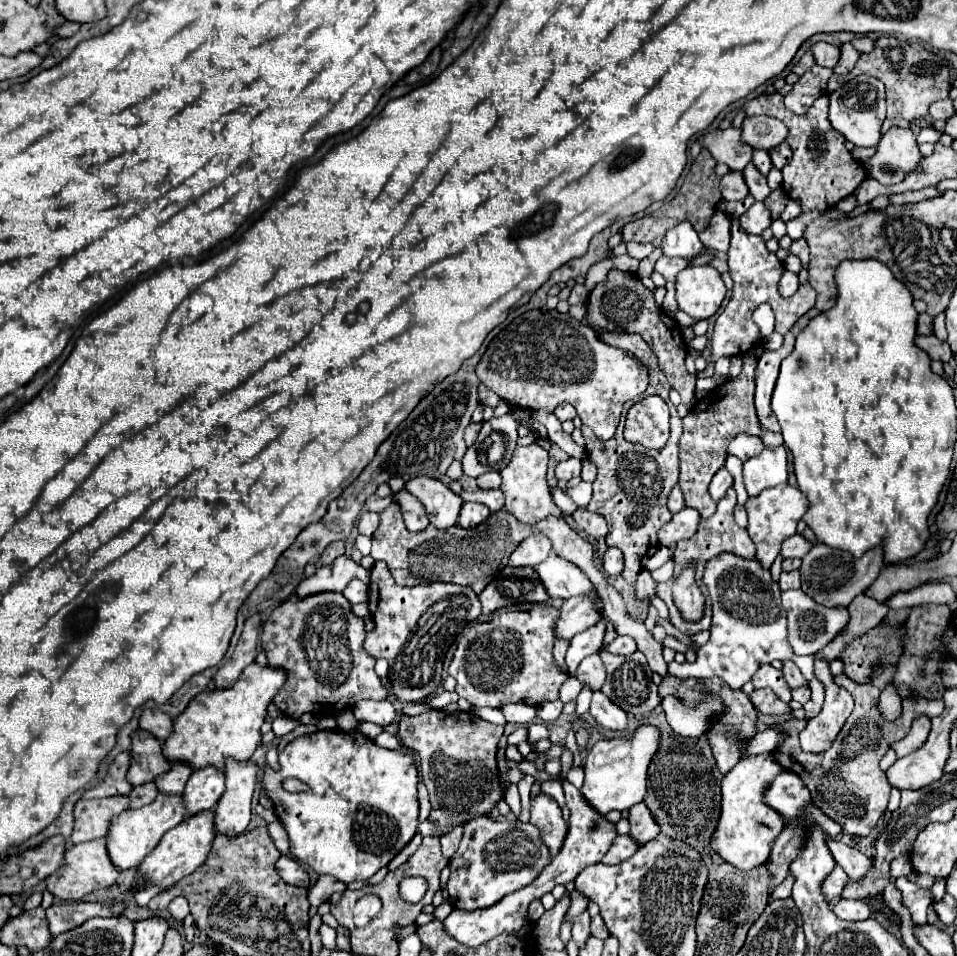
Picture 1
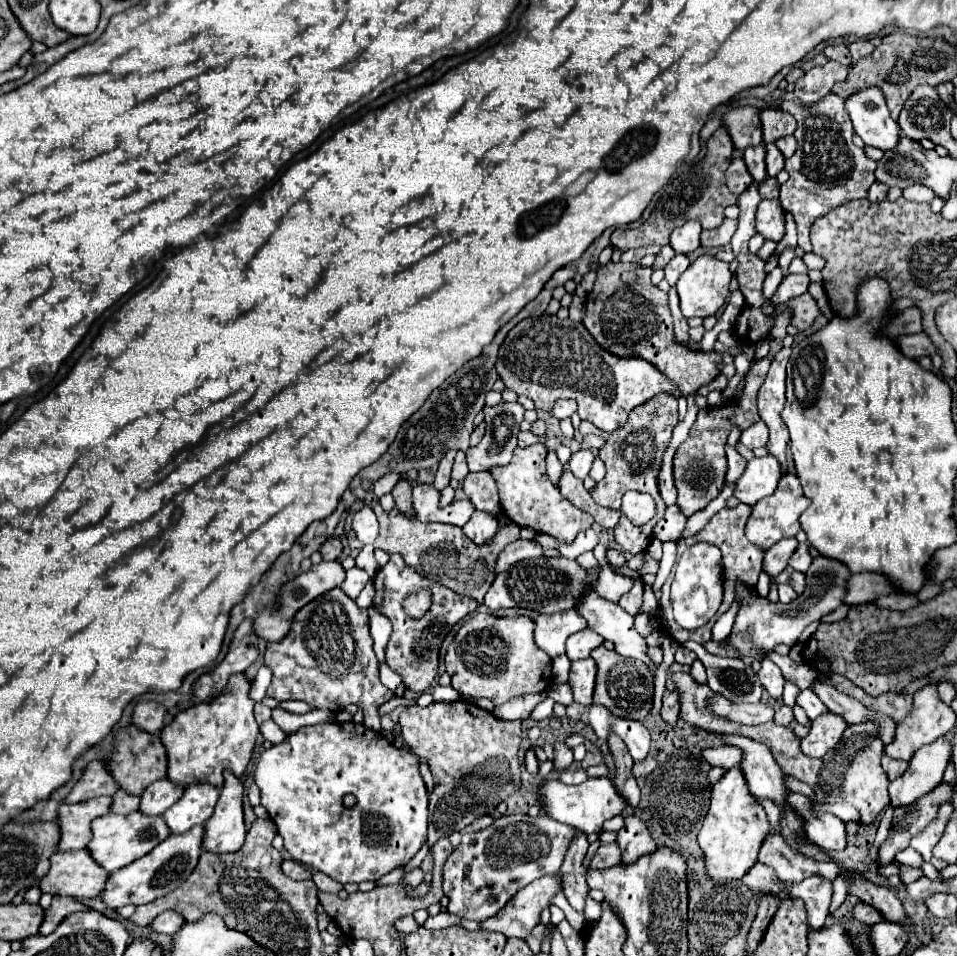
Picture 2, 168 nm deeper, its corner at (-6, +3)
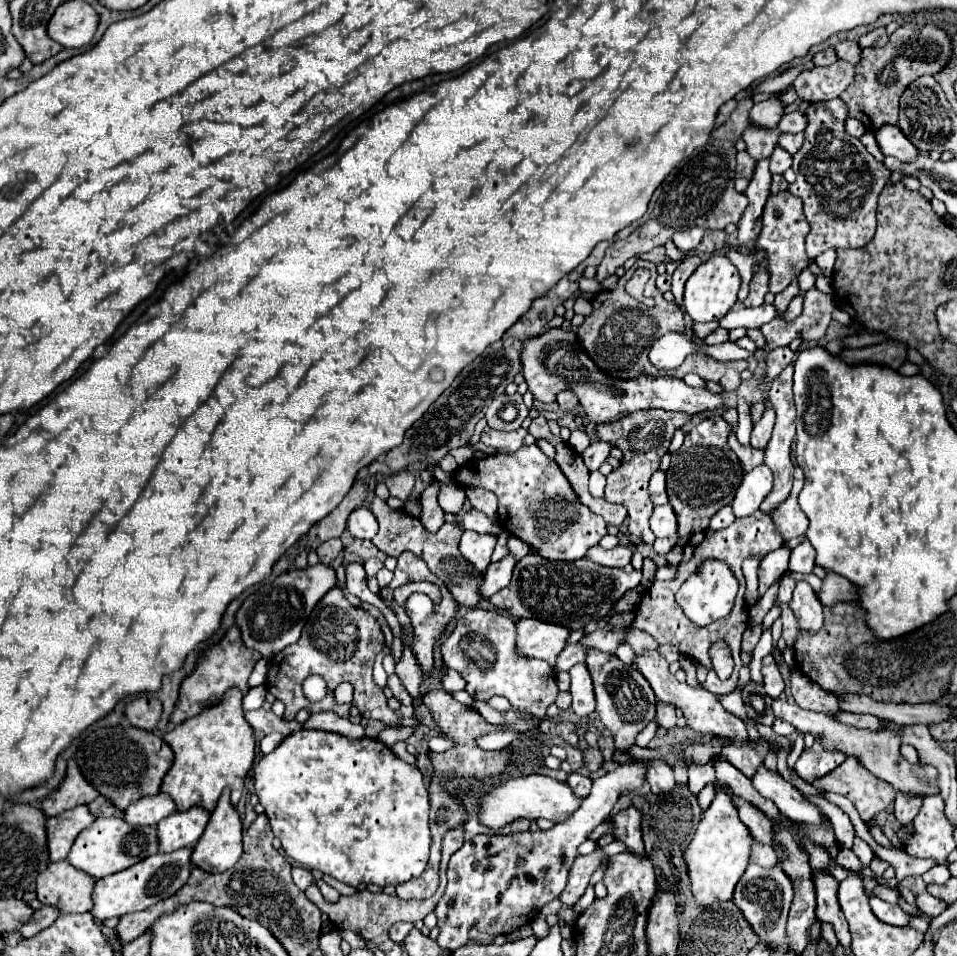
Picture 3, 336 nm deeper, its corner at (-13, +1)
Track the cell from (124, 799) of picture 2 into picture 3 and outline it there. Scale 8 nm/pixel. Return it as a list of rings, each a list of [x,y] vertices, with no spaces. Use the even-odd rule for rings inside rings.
[[[97,796],[97,800],[87,804],[87,808],[89,812],[93,812],[93,816],[115,816],[115,818],[123,816],[123,812],[117,810],[113,804],[109,804],[109,800],[103,796]]]

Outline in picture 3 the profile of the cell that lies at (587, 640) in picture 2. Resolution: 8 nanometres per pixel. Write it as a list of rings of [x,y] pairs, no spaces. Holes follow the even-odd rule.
[[[569,644],[563,648],[561,656],[557,656],[557,664],[555,664],[555,670],[561,672],[561,670],[569,670],[571,666],[579,664],[579,662],[585,662],[585,652],[587,648],[581,646],[581,644]]]

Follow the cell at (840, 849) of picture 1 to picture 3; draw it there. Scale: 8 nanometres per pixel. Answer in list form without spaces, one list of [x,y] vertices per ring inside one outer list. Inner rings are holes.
[[[761,766],[753,774],[751,782],[761,796],[773,800],[779,812],[791,818],[793,822],[807,822],[807,824],[819,826],[825,820],[821,810],[811,802],[807,802],[803,794],[791,782],[787,782],[779,772],[769,770],[767,766]]]

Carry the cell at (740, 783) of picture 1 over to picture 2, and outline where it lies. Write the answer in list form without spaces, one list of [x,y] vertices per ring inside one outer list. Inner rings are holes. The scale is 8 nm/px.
[[[730,768],[724,778],[720,778],[712,788],[710,810],[698,834],[698,844],[702,846],[702,852],[706,856],[706,870],[710,878],[714,878],[716,882],[742,878],[746,870],[750,870],[750,866],[758,862],[758,850],[766,840],[766,834],[778,834],[778,828],[768,822],[764,808],[750,794],[746,778],[742,778],[742,768]]]

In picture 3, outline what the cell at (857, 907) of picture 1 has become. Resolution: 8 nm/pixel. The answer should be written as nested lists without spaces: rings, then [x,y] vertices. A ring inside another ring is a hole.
[[[871,898],[871,910],[873,914],[885,922],[885,924],[891,924],[891,926],[907,926],[909,924],[909,916],[899,908],[899,906],[893,906],[893,904],[887,904],[879,898]]]

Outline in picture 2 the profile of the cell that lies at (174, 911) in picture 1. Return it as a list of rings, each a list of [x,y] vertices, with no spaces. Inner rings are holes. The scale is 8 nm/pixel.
[[[166,910],[152,922],[152,928],[156,932],[174,934],[174,930],[178,930],[178,926],[182,926],[182,922],[184,922],[182,914],[176,914],[176,910]]]

